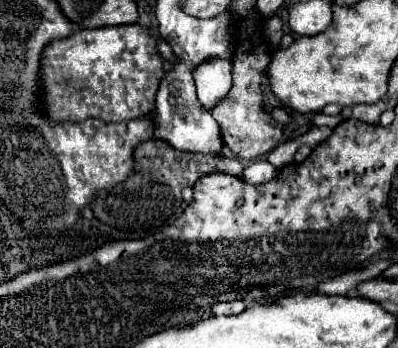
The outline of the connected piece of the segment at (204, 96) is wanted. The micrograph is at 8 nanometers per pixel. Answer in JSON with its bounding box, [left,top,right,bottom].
[194,59,232,111]

